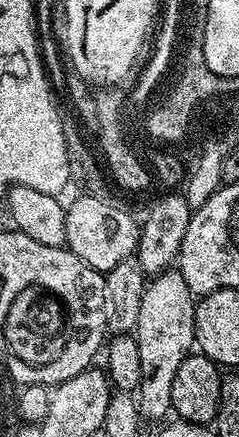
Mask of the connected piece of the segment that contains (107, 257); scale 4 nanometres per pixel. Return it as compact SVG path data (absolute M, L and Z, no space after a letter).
M85 193L78 195L77 199L72 204L69 202L66 207L66 247L80 257L86 265L90 265L98 272L107 273L123 259L133 257L141 228L138 226L137 220L132 220L131 213L116 207L115 202L107 203Z

